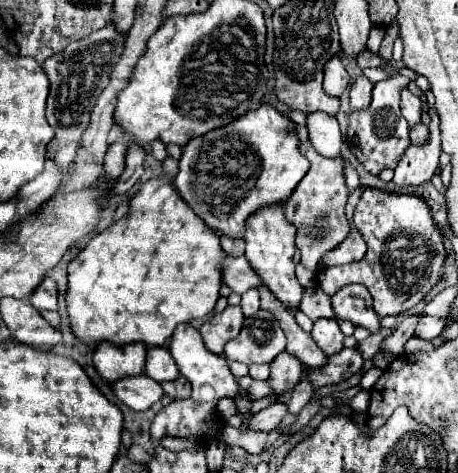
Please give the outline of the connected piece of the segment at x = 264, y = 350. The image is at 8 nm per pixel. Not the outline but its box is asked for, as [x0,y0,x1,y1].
[225,311,285,363]

